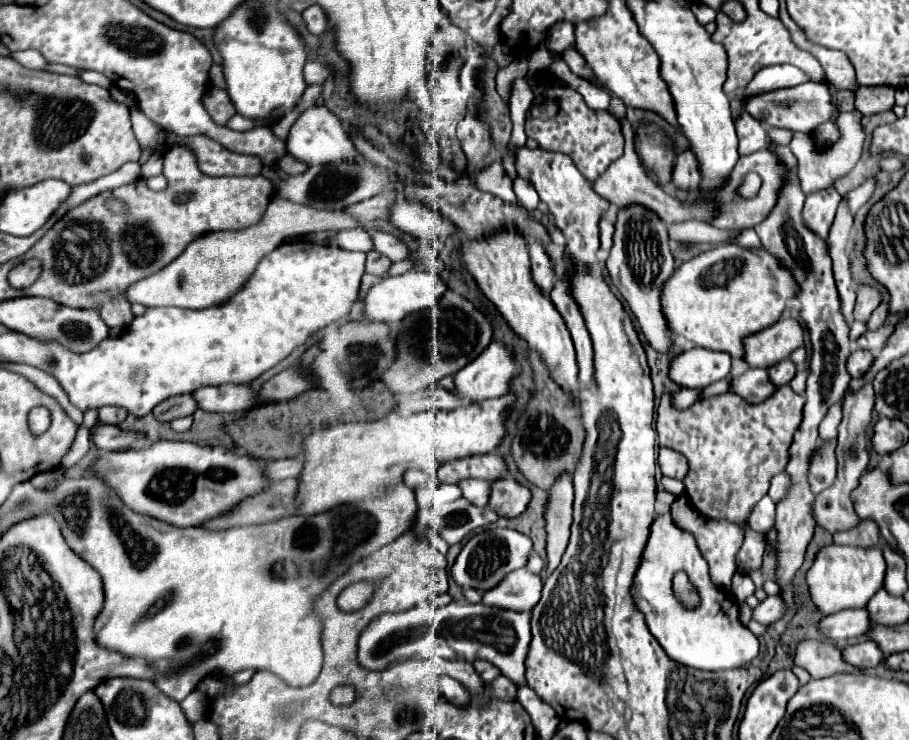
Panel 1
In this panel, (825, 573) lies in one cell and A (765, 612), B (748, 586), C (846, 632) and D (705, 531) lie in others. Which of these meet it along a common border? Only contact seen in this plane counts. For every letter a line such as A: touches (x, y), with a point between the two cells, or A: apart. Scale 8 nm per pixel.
A: apart
B: apart
C: touches (845, 609)
D: apart

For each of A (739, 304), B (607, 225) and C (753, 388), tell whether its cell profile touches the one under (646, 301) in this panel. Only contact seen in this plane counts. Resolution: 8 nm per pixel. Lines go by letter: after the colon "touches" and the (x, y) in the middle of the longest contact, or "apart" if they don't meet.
A: touches (662, 307)
B: touches (613, 232)
C: apart

